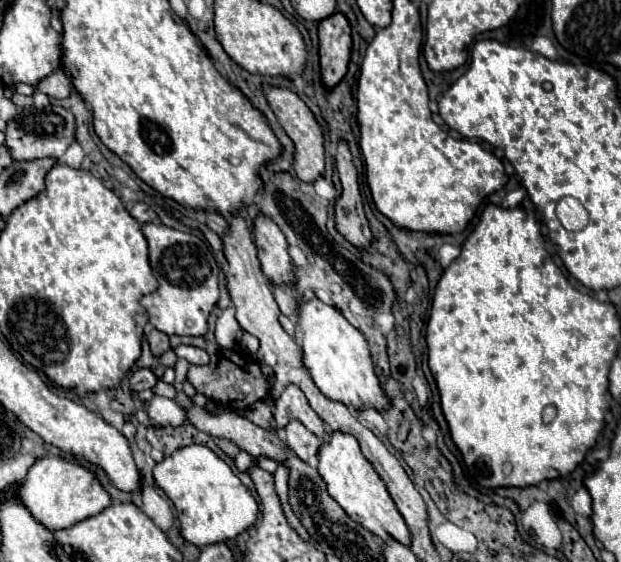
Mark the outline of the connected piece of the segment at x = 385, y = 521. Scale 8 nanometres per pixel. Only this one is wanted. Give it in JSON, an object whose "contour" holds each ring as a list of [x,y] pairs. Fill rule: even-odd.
{"contour":[[[337,430],[331,432],[329,440],[323,440],[317,450],[317,470],[327,484],[329,496],[347,512],[347,516],[351,520],[355,520],[357,524],[371,530],[373,534],[377,534],[383,540],[387,536],[393,536],[397,542],[409,546],[411,536],[409,536],[403,516],[397,512],[383,480],[377,476],[373,466],[361,454],[359,444],[353,436],[349,436],[345,432],[337,432]]]}

